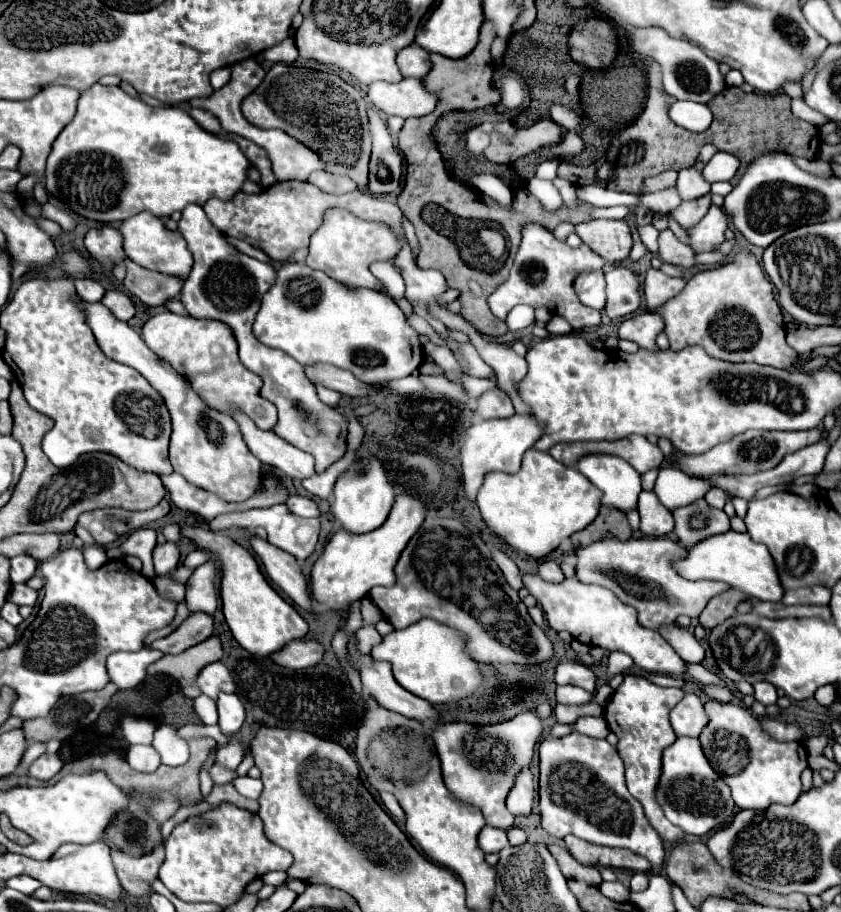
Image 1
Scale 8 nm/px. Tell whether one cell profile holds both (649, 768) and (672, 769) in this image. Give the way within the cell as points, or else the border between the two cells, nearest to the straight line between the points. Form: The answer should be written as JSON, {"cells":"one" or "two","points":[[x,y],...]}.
{"cells":"two","points":[[678,737],[675,743],[671,744],[663,752],[662,774],[656,791],[656,797],[665,816],[675,826],[682,828],[688,837]]}

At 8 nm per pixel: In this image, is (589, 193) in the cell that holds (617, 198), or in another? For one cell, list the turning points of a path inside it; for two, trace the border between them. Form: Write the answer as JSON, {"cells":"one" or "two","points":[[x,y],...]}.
{"cells":"one","points":[[603,198]]}

